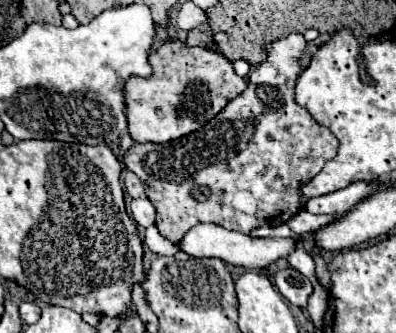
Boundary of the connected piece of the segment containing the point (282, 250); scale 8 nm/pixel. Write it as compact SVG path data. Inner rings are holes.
M198 223L182 237L178 247L192 257L218 257L230 265L238 265L246 269L262 269L274 263L276 259L288 255L288 251L292 251L292 239L258 239L236 231L228 231L214 223Z

